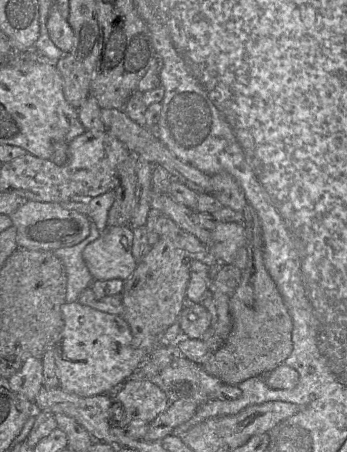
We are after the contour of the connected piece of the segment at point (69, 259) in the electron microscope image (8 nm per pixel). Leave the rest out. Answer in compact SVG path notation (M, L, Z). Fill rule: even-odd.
M90 219L90 234L82 242L54 250L54 254L62 261L67 278L66 302L76 302L82 291L91 286L94 278L90 274L82 252L85 247L101 236L100 231Z

